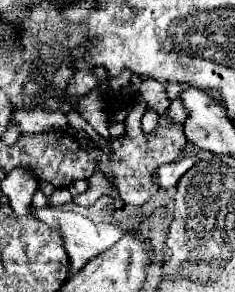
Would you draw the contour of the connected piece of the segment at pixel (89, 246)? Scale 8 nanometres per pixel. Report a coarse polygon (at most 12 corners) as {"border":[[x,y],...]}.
{"border":[[54,206],[36,218],[62,236],[70,272],[116,244],[126,230]]}

